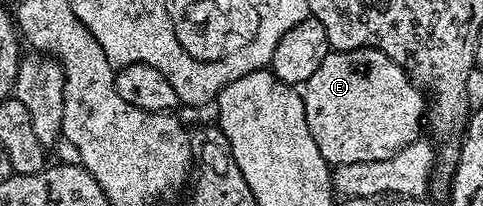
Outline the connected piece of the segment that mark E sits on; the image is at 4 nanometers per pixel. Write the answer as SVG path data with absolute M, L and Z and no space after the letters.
M353 49L352 51L332 51L320 63L320 68L312 74L301 90L304 115L308 119L308 131L320 147L327 165L333 167L344 163L372 163L396 155L406 145L419 140L424 129L424 114L428 101L423 90L411 81L410 76L388 55L378 49Z

